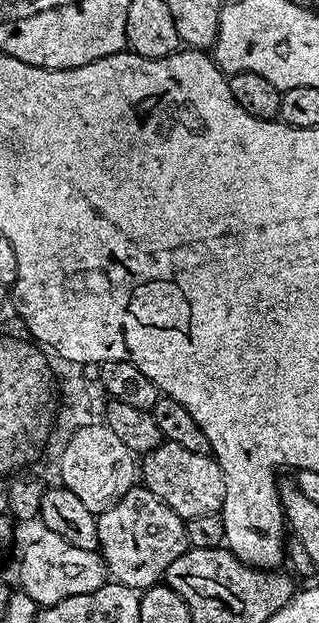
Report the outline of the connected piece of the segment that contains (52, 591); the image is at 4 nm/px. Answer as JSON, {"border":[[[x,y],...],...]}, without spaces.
{"border":[[[46,531],[40,532],[40,537],[35,537],[23,549],[23,558],[19,561],[19,581],[21,589],[26,592],[31,599],[33,599],[39,607],[44,605],[52,605],[61,599],[69,599],[69,595],[85,595],[89,591],[97,591],[97,587],[101,587],[109,577],[107,567],[103,563],[103,558],[96,551],[81,551],[81,547],[73,547],[73,543],[65,543],[65,539],[61,539],[61,535],[53,535]]]}

